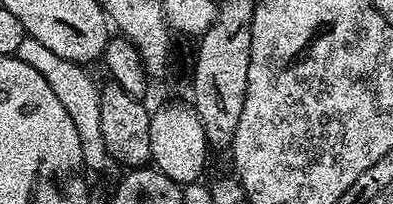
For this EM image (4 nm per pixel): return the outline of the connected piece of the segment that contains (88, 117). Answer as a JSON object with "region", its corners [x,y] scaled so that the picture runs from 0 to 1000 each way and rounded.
{"region":[[[66,181],[59,221],[48,221],[43,289],[69,299],[79,338],[89,338],[130,417],[140,475],[170,534],[181,593],[191,593],[191,637],[201,652],[201,730],[211,730],[211,789],[229,843],[249,838],[257,858],[288,858],[298,868],[310,853],[313,824],[305,799],[272,750],[272,711],[262,711],[262,613],[252,598],[252,515],[257,510],[257,446],[237,412],[237,387],[224,368],[219,333],[204,309],[183,309],[160,279],[130,260],[102,201]]]}

